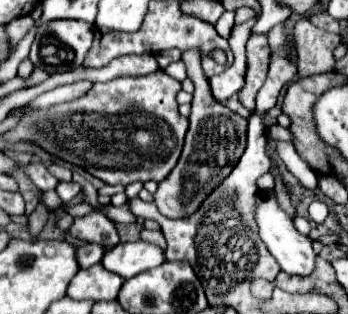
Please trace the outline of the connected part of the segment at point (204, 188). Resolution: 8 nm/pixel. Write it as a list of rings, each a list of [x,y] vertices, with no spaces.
[[[188,50],[182,54],[182,60],[186,64],[188,78],[194,82],[196,90],[192,100],[192,112],[188,118],[190,128],[186,134],[182,156],[176,168],[168,174],[168,178],[158,184],[158,190],[154,194],[154,204],[168,218],[186,218],[194,214],[194,210],[198,210],[204,204],[204,198],[208,198],[208,194],[212,194],[212,190],[220,186],[224,178],[228,178],[228,174],[232,172],[232,168],[236,166],[246,148],[246,126],[248,126],[248,122],[242,116],[230,112],[226,106],[218,104],[212,98],[208,80],[200,68],[200,52]]]

